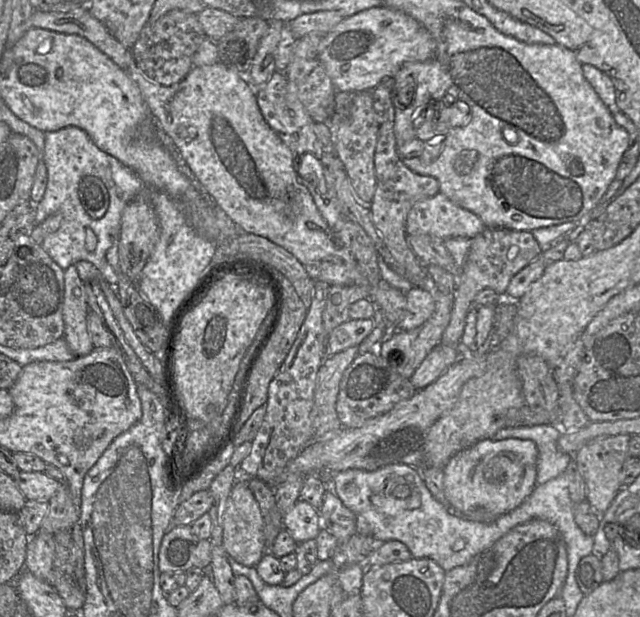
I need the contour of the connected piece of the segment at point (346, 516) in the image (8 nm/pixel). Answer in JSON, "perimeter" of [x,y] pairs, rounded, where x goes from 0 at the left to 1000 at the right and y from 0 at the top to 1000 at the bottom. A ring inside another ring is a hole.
{"perimeter":[[[517,791],[511,793],[498,828],[503,854],[523,869],[530,882],[539,880],[558,864],[556,835],[534,815]]]}

